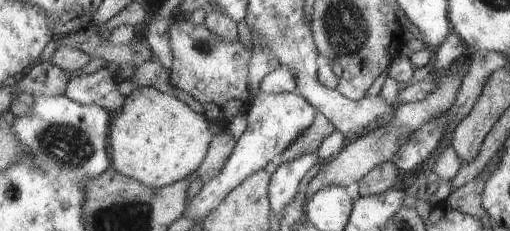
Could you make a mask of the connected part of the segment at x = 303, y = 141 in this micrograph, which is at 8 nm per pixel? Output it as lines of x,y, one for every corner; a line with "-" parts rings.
324,114
316,116
315,123
313,123
307,131
302,132
299,139
297,139
287,151
282,152
282,155
275,159
276,166
280,166
280,163
296,160
296,158
300,158
302,154
317,153
322,141
328,138
334,131
335,127

